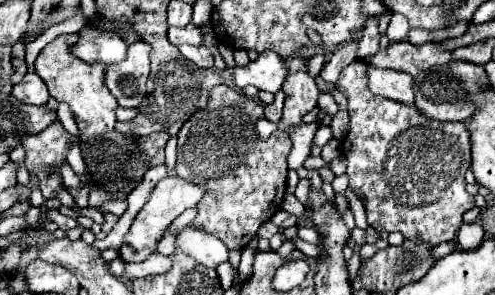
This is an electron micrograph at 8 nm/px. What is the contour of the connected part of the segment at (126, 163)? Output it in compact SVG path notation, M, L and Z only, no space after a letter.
M78 33L56 37L50 45L46 45L40 51L34 69L48 85L50 95L70 105L80 129L80 149L86 167L104 191L114 193L126 187L130 181L142 179L148 159L144 159L144 155L136 149L136 139L132 135L124 135L114 129L114 113L118 103L114 101L112 93L108 93L108 89L104 87L104 65L90 65L86 61L80 61L78 57L72 57L72 53L68 51L72 45L78 43L78 39Z

